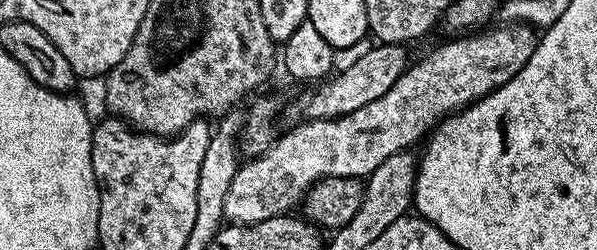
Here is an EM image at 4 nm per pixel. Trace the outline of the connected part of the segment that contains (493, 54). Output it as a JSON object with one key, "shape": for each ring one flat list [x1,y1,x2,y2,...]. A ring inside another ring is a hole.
{"shape":[[509,22,504,26,506,28,490,27,488,30,448,39,445,42,447,44,431,49,418,64,410,63,387,94,359,110,343,113,333,119,306,120,290,127,286,136,278,135,266,152,254,155,246,164,244,161,238,167,235,182,231,182,231,190,227,190,225,220,230,224,258,224,267,218,292,213,293,207,302,203,305,193,323,178,368,178,382,162,391,158,391,154,412,149,412,144,417,139,420,141,430,126,462,108,469,107,477,100,482,100,487,94,503,86,503,82,515,78,527,58,531,58,539,36,532,27,516,22]]}

